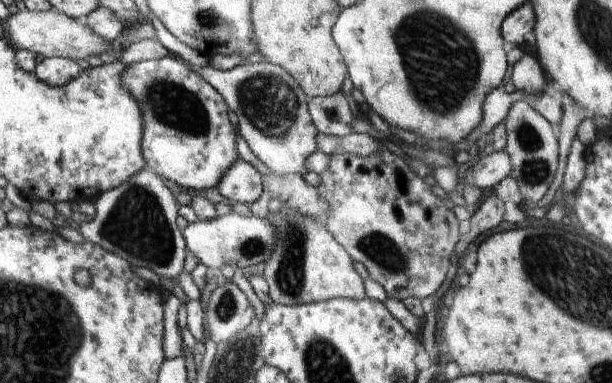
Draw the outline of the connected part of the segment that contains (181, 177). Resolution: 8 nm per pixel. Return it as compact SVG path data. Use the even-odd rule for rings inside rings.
M174 54L130 64L123 72L123 84L141 108L141 150L146 167L183 188L217 188L223 174L240 159L235 145L237 133L229 121L229 109L221 94L188 62Z

